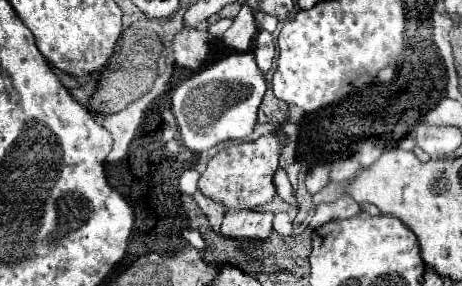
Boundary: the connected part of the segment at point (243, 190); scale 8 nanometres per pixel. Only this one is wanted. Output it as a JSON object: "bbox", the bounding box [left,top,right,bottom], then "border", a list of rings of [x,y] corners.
{"bbox":[198,134,284,240],"border":[[[266,134],[252,142],[232,144],[208,162],[208,170],[200,176],[198,188],[228,208],[220,228],[222,236],[236,240],[266,240],[272,234],[272,214],[254,214],[252,208],[268,204],[276,196],[272,178],[278,168],[278,154],[282,146],[284,140],[280,136]]]}

